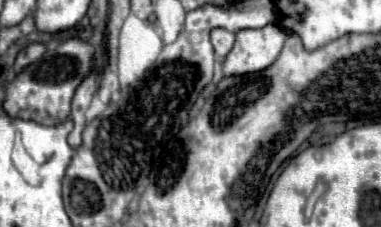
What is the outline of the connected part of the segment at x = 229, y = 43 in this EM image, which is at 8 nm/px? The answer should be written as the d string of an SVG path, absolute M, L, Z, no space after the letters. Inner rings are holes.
M214 29L210 39L212 39L214 51L216 51L216 55L220 59L224 59L232 51L232 47L234 47L234 33L230 33L226 29Z

